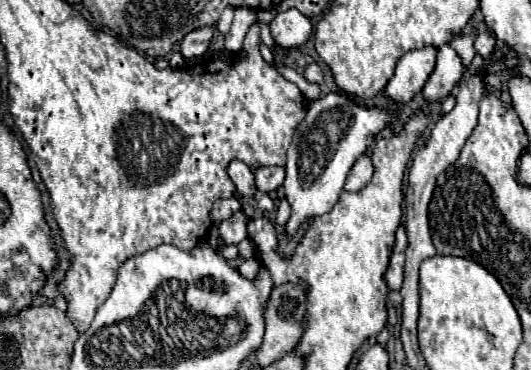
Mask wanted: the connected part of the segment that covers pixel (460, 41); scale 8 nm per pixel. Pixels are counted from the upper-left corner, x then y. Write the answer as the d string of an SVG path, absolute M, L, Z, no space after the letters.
M471 29L469 33L457 35L457 37L451 41L451 47L463 57L463 65L465 65L465 67L467 67L467 65L473 61L473 57L475 57L475 47L473 47L473 43L475 43L477 35L479 35L479 29Z

